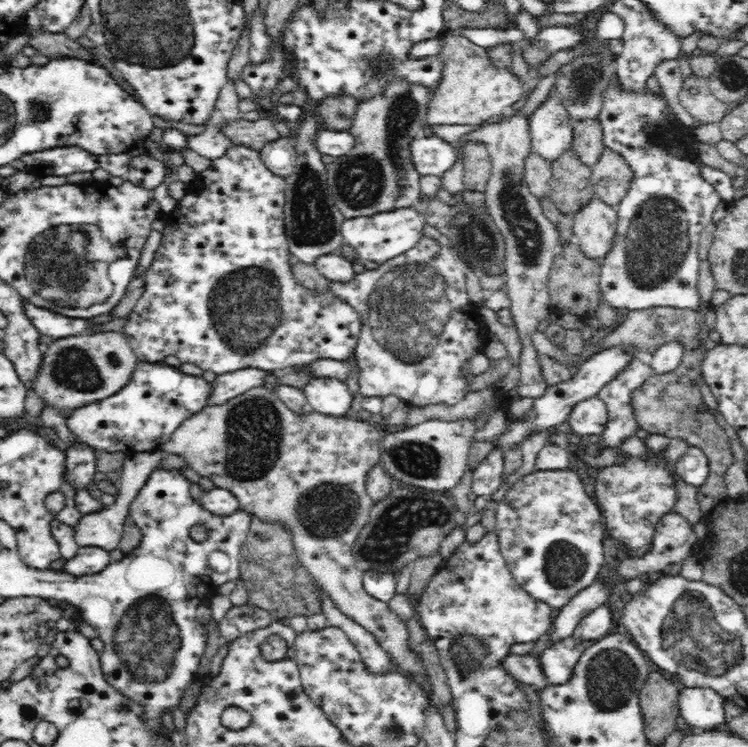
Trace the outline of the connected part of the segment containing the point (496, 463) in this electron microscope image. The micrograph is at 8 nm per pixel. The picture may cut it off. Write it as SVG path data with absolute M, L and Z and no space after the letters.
M494 448L472 471L472 493L489 498L504 483L504 450Z

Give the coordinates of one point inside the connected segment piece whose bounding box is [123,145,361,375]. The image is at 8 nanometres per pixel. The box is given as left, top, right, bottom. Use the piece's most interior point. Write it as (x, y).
(220, 293)

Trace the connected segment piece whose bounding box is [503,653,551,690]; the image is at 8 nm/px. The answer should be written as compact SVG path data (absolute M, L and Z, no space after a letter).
M534 653L527 655L508 654L507 659L503 661L503 668L516 677L517 681L535 686L536 690L551 685L548 677L544 675L540 663L534 658Z

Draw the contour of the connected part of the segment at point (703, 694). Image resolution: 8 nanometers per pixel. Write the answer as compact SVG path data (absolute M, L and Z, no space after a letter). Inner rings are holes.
M685 687L679 692L679 714L696 731L712 731L724 723L724 700L712 688Z

